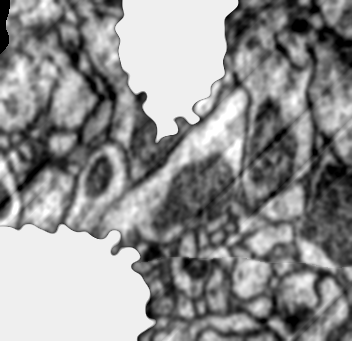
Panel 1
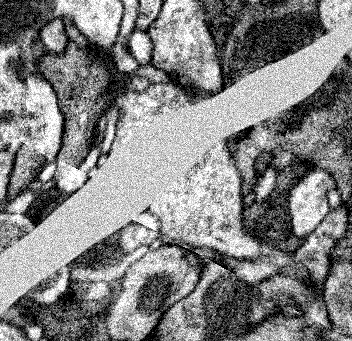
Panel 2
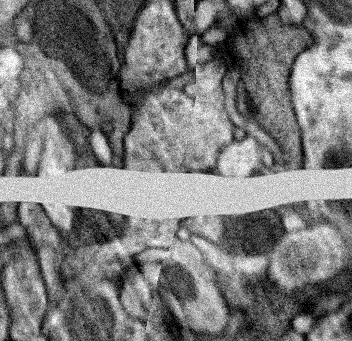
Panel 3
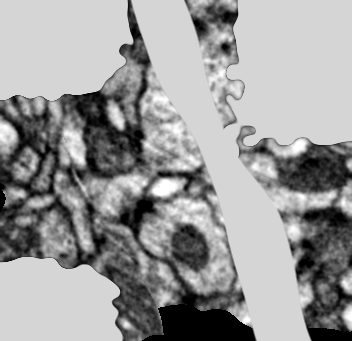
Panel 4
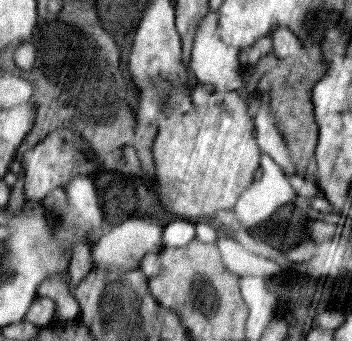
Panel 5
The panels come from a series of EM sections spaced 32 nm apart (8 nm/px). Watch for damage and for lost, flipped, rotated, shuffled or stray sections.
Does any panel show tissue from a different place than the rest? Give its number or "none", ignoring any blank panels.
1

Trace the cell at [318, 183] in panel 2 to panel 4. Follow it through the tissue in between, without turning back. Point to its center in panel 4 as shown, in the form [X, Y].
[74, 139]

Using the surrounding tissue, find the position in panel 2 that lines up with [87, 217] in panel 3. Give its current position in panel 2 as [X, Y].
[278, 220]

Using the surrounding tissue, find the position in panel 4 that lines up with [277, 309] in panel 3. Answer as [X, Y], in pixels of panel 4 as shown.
[342, 243]

